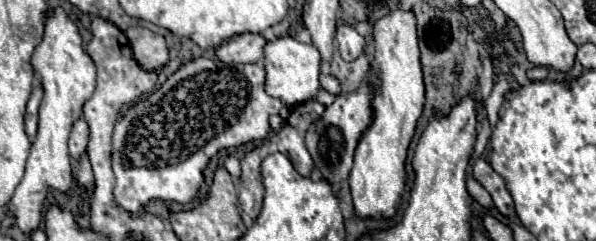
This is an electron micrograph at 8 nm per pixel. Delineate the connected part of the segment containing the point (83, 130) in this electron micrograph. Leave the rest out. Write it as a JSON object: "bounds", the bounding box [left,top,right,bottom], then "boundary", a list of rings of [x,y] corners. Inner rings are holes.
{"bounds":[70,117,90,161],"boundary":[[[80,117],[74,125],[72,125],[72,131],[70,131],[70,155],[80,161],[80,157],[86,153],[86,143],[88,143],[88,135],[90,135],[90,129],[86,125],[86,121]]]}

